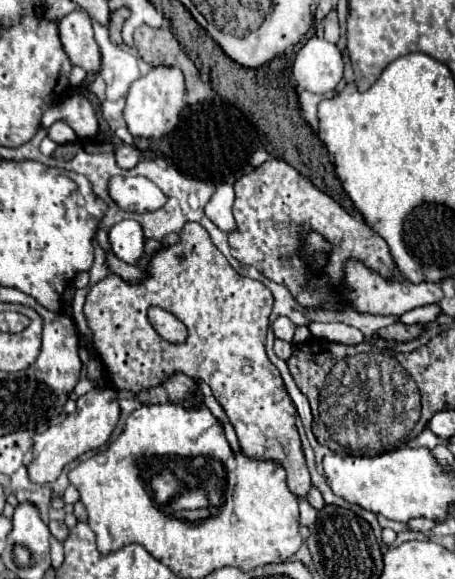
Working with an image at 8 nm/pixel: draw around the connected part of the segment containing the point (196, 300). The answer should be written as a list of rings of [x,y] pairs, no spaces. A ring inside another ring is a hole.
[[[186,223],[180,231],[180,241],[176,245],[164,247],[154,253],[144,271],[144,279],[138,285],[132,285],[118,275],[108,275],[92,285],[86,295],[84,315],[92,331],[94,349],[104,363],[104,377],[110,387],[136,393],[140,389],[158,385],[166,375],[178,371],[186,373],[188,377],[204,379],[222,409],[226,411],[230,423],[234,425],[242,451],[250,457],[280,461],[288,473],[290,491],[298,497],[304,497],[310,491],[312,483],[302,451],[302,441],[296,429],[296,409],[290,403],[280,371],[274,367],[274,363],[270,363],[264,347],[272,303],[272,293],[260,281],[242,277],[232,269],[228,259],[214,247],[208,231],[200,223]],[[152,305],[172,313],[186,325],[188,337],[182,345],[174,345],[154,331],[146,315],[148,307]]]

